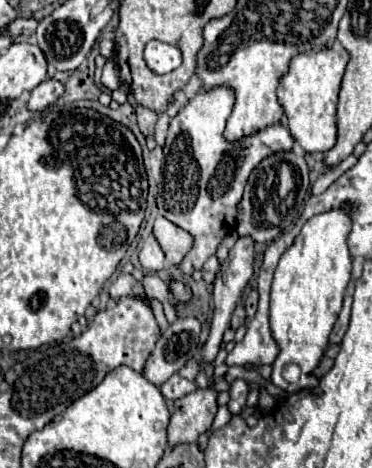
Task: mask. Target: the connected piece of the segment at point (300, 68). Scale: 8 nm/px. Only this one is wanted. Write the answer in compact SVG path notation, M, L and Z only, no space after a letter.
M335 42L333 48L291 58L289 70L279 80L277 96L285 108L287 126L295 142L305 152L327 152L337 142L337 96L347 62L347 50L343 50L343 46Z

